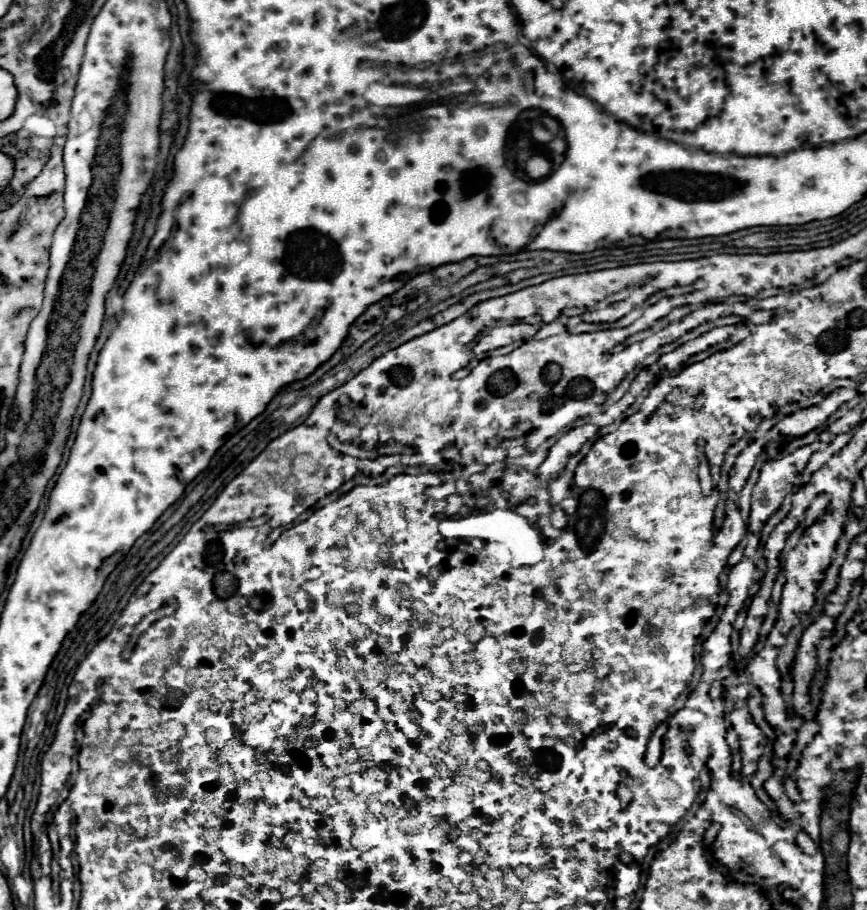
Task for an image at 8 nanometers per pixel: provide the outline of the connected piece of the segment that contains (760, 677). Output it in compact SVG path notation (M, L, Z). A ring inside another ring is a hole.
M766 646L753 657L748 666L750 682L764 688L767 695L774 695L774 692L780 695L781 678L775 666L778 652L778 648Z

